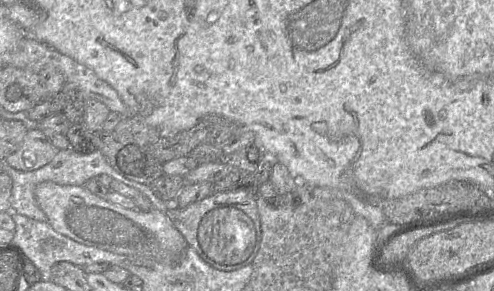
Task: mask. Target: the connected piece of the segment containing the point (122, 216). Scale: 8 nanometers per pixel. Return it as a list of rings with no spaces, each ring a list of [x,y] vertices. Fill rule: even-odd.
[[[42,182],[36,186],[34,194],[53,229],[81,244],[164,263],[175,263],[188,247],[166,212],[126,209],[91,193],[84,186]]]

